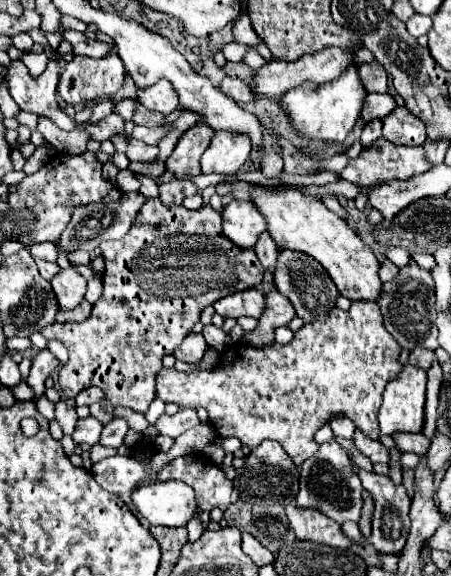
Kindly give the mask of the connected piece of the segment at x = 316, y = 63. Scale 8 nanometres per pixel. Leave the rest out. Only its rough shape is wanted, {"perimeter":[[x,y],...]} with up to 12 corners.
{"perimeter":[[342,48],[268,62],[254,90],[282,98],[302,82],[324,84],[352,64]]}

